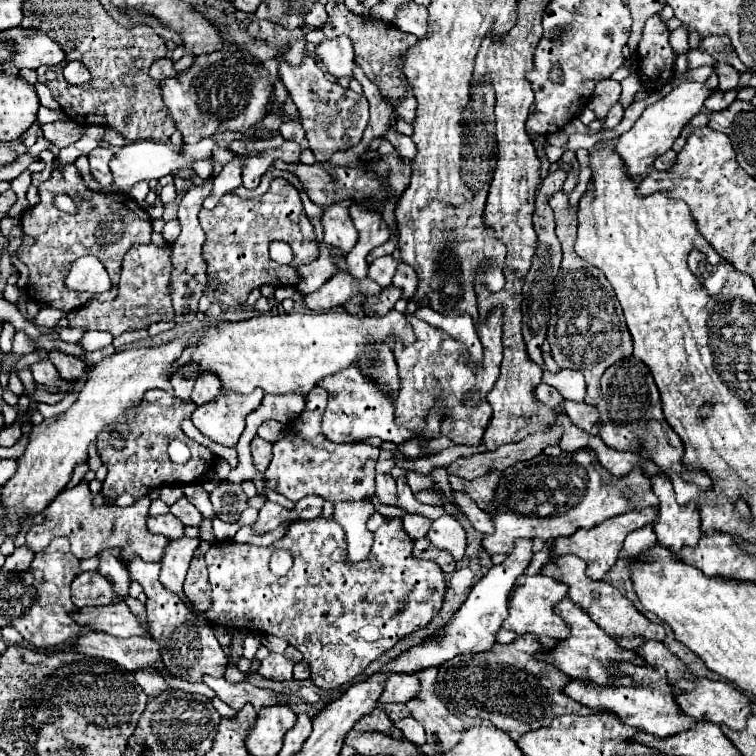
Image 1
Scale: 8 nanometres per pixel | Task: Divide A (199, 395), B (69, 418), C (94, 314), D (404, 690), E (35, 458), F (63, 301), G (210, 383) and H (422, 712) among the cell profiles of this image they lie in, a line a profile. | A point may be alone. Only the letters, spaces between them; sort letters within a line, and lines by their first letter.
A G
B E
C
D
F
H

